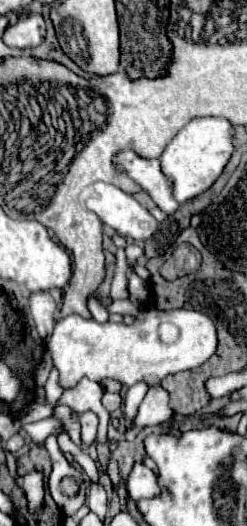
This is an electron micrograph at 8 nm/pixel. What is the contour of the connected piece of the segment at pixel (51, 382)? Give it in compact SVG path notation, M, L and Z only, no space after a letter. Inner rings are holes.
M48 376L48 380L46 380L46 398L48 398L48 402L56 406L60 396L62 396L62 388L58 386L58 376Z

